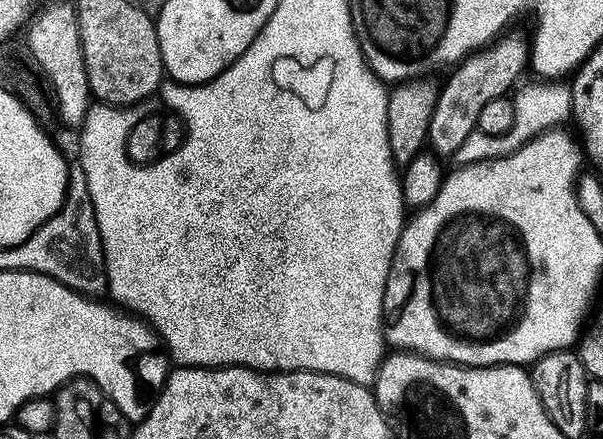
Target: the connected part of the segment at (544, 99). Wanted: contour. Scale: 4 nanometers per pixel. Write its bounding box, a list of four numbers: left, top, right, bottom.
[453,82,572,165]

